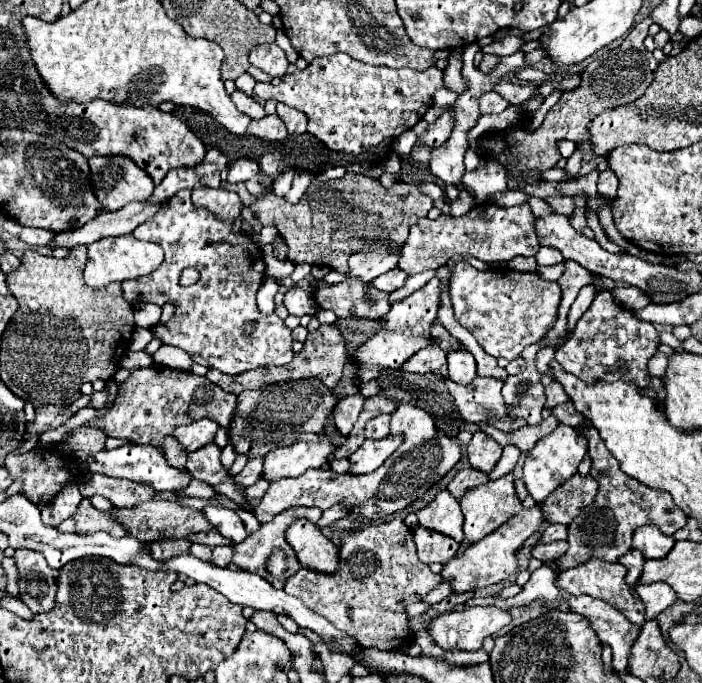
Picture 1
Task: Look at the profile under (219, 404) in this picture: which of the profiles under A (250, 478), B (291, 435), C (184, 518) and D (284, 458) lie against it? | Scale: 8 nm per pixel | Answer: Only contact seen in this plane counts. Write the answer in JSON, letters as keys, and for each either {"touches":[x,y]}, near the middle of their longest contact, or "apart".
{"A":"apart","B":{"touches":[234,414]},"C":"apart","D":"apart"}

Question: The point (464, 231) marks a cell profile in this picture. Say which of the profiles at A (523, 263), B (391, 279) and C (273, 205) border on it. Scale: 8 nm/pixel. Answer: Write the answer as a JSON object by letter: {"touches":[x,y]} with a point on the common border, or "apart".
{"A":{"touches":[522,255]},"B":{"touches":[403,270]},"C":{"touches":[410,229]}}

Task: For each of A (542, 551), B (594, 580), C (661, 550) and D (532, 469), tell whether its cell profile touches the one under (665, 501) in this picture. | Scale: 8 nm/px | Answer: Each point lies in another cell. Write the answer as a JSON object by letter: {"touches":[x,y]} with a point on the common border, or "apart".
{"A":{"touches":[564,552]},"B":{"touches":[587,561]},"C":{"touches":[648,524]},"D":{"touches":[588,443]}}

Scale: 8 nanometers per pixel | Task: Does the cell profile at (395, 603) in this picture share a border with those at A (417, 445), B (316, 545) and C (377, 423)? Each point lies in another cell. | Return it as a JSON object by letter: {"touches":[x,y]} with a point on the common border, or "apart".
{"A":{"touches":[371,519]},"B":{"touches":[322,570]},"C":"apart"}

